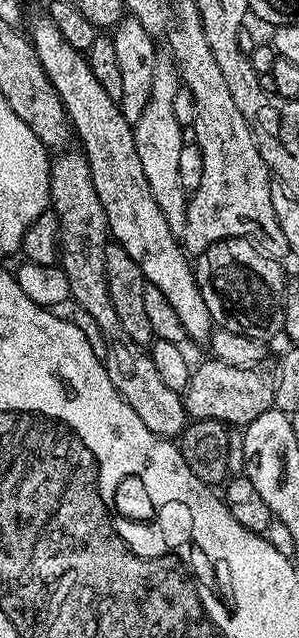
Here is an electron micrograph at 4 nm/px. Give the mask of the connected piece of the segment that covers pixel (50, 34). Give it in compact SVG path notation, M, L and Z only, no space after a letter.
M49 16L32 20L29 37L32 48L41 60L41 68L45 68L45 76L49 76L61 104L67 109L69 126L74 137L76 134L83 141L81 153L89 164L93 188L97 188L97 200L101 200L101 208L105 208L110 237L123 246L125 252L129 252L129 256L133 256L133 261L141 268L143 279L147 284L158 288L165 295L165 300L169 300L170 306L177 311L181 324L185 324L188 339L192 343L194 341L206 343L213 329L211 313L209 308L205 308L205 300L201 296L201 288L195 279L192 263L176 231L169 228L165 216L161 216L161 208L157 208L157 202L153 200L153 192L149 192L149 180L145 180L145 171L141 169L141 159L137 156L133 123L125 120L123 109L119 107L116 98L109 96L105 88L97 84L97 76L93 76L93 68L89 68L84 51L75 50L73 44L68 44L65 36L61 36L61 31L57 29L57 24L53 24Z

